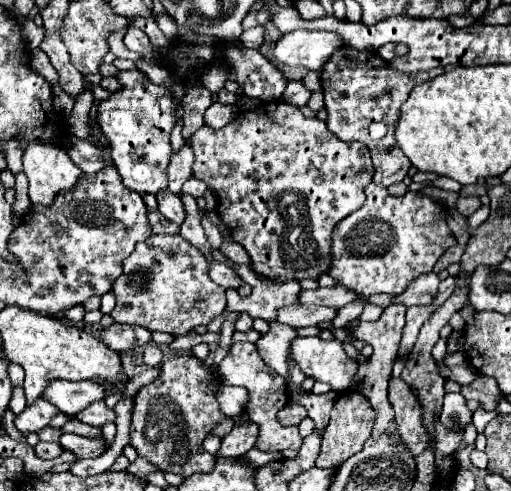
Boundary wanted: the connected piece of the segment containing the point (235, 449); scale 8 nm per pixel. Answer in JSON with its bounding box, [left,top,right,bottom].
[216,424,258,458]

